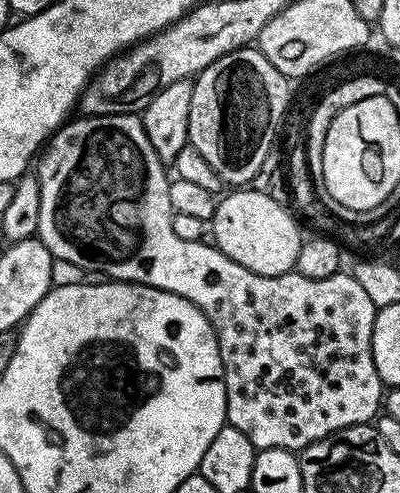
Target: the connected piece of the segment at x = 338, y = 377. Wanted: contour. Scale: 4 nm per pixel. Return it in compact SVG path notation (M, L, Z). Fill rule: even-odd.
M137 114L114 116L79 117L69 120L65 125L51 134L44 147L40 160L36 165L36 176L40 183L40 223L38 224L37 240L48 247L55 261L76 263L76 267L84 267L88 271L94 269L98 273L107 273L107 278L115 281L128 281L136 285L147 285L163 289L169 293L188 299L197 309L210 320L214 334L218 340L218 350L222 360L222 372L226 378L226 420L236 431L244 431L254 444L255 450L260 449L289 449L301 451L312 443L324 439L341 429L353 425L365 425L373 422L379 416L384 405L384 386L376 371L376 363L372 359L372 331L374 330L374 315L376 308L368 299L368 294L360 283L349 272L339 271L328 279L308 279L297 271L284 275L265 277L256 275L256 271L248 271L248 267L240 267L228 255L218 250L217 245L205 240L189 241L176 236L170 222L172 210L168 199L168 187L171 178L166 177L167 166L156 155L156 147L152 147L147 132L144 131L141 118Z

